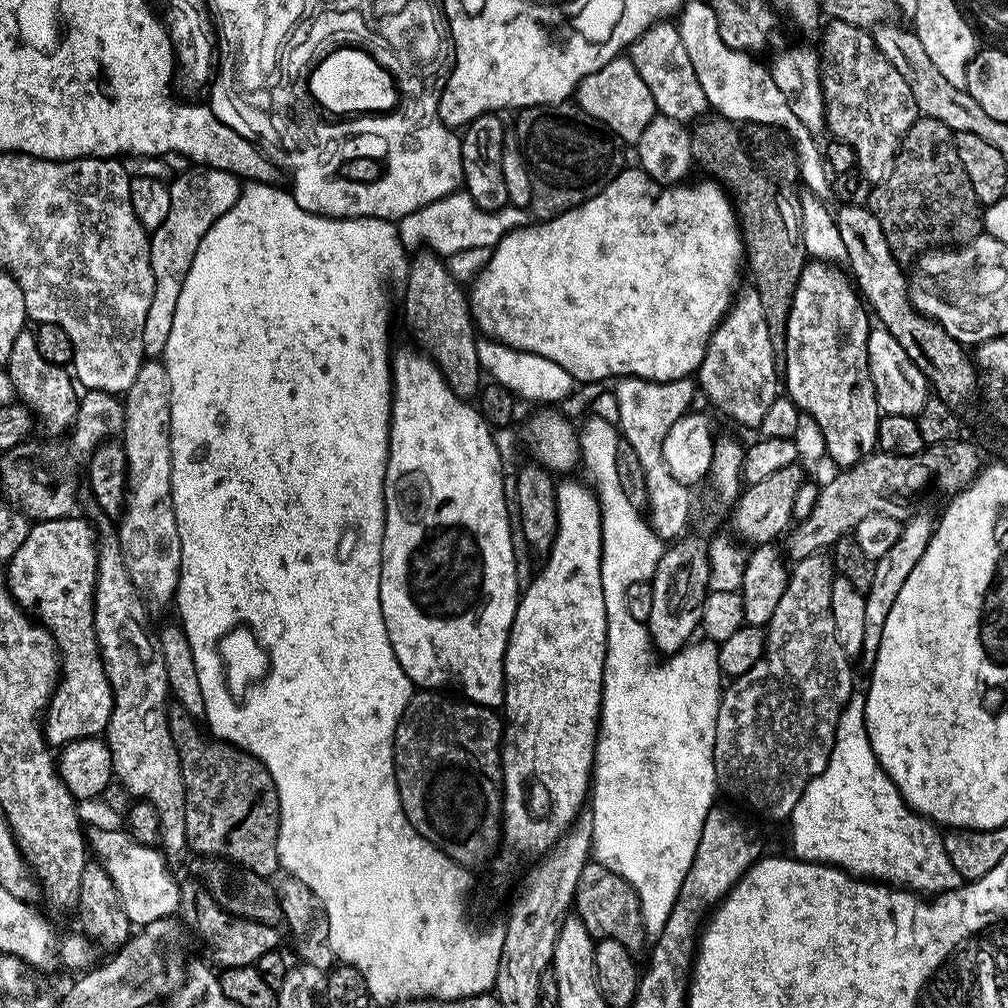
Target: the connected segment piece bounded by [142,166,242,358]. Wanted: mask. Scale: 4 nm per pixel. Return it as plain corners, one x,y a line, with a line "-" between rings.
203,166
189,169
171,181
170,214
166,214
166,222
162,222
162,226
150,236
150,266
154,270
156,285
154,298
150,298
150,310
146,310
146,326
142,330
144,355
148,358
163,357
166,338
170,338
170,325
174,323
174,306
178,306
178,294
182,294
182,282
186,270
190,270
190,262
194,262
198,242
202,242
206,230
210,230
230,206
234,206
242,187
232,172

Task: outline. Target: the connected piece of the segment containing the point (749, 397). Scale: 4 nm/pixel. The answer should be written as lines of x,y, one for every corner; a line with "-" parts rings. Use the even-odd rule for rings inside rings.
743,288
735,293
732,307
708,339
706,354
698,369
698,388
718,411
756,430
766,410
770,410
770,402
774,402
778,395
778,369
774,366
774,346
770,346
762,298
758,298
756,288

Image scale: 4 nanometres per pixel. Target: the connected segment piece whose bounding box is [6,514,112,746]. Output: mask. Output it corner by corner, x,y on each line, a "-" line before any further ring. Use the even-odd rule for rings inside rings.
73,514
63,516
60,520
33,523
26,534
26,542
18,546
6,564
8,588
12,591
12,597
21,608
31,610
35,619
52,633
56,640
56,650
60,653
58,683
42,716
44,738
52,746
63,746
87,736
99,737
107,729
112,713
112,687
104,669
104,660
100,657
92,605
96,589
96,529
87,519
79,520
78,517

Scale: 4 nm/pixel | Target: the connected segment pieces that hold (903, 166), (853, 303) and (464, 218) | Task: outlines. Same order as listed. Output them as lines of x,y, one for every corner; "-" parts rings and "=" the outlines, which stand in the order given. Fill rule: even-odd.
925,115
914,122
900,141
894,170
882,183
873,187
870,207
882,226
882,234
886,234
886,242
890,242
890,250
901,262
915,261
921,254
941,246
968,244
982,232
982,206
976,201
970,178
966,178
962,158
958,158
956,133
950,126
=
809,262
802,270
802,278
798,278
794,302
786,322
786,366
782,370
782,384
788,387
786,395
796,403
801,413
818,422
827,459
832,459
834,463
840,464
836,466
845,469
857,464
862,457
872,455
882,413
868,369
870,312
849,277
836,268
839,267
828,262
=
466,190
452,192
446,198
436,199
426,207
397,223
399,238
405,251
414,252
425,246
442,258
466,252
474,248
491,249
505,236
516,228
528,227
535,223
535,216
529,209
504,205
496,211
484,211
470,198

